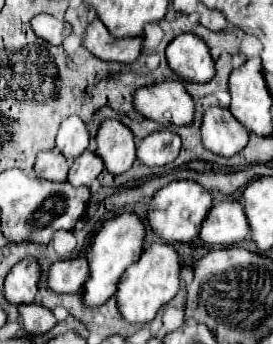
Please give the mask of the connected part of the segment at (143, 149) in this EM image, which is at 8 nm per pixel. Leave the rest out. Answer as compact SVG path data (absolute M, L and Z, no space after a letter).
M157 130L141 140L137 158L145 166L165 166L181 152L181 138L171 130Z

